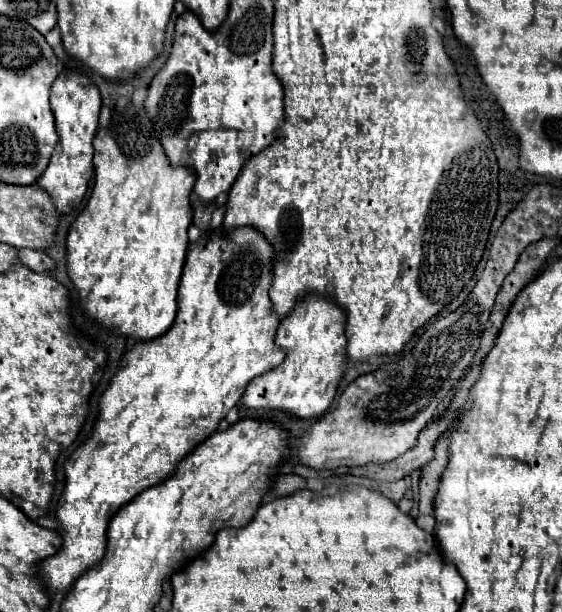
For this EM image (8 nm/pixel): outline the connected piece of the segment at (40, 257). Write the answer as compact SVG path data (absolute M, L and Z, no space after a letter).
M18 249L18 261L36 273L48 273L54 267L54 261L44 251L36 249Z

